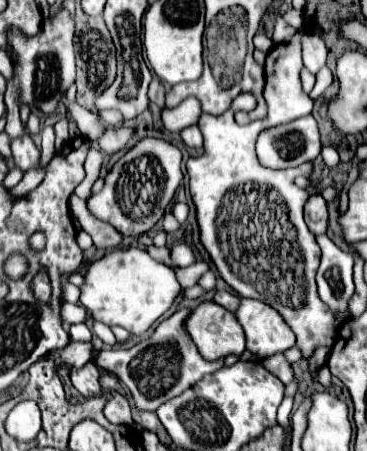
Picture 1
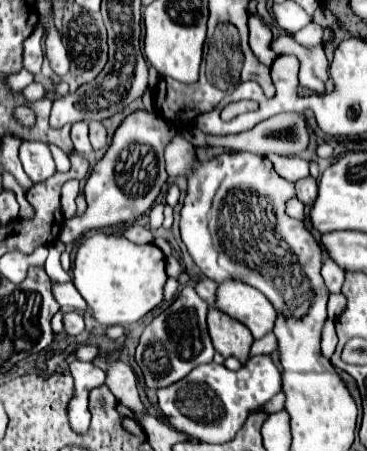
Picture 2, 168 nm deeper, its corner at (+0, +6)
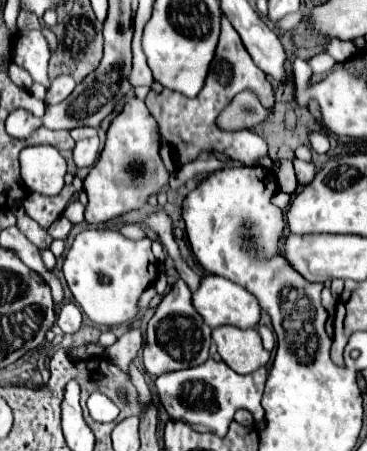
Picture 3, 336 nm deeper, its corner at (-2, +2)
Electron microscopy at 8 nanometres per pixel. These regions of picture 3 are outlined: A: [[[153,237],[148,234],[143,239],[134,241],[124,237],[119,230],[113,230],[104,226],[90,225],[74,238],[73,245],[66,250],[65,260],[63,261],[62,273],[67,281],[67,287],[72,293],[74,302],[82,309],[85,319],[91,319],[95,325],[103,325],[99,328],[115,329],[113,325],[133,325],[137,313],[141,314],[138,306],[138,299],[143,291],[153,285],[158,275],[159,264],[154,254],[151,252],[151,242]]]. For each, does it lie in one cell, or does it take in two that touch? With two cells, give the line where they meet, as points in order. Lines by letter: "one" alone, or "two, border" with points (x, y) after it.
A: one

